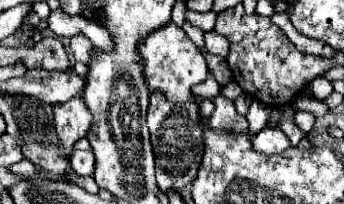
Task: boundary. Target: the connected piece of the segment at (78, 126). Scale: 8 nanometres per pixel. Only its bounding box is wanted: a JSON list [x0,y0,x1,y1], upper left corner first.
[53,97,91,157]

